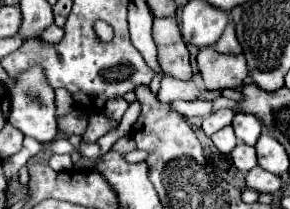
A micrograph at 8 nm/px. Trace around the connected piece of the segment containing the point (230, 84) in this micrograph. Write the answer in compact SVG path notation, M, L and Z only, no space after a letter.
M214 48L198 52L198 70L208 90L238 88L248 76L242 54L218 54Z

